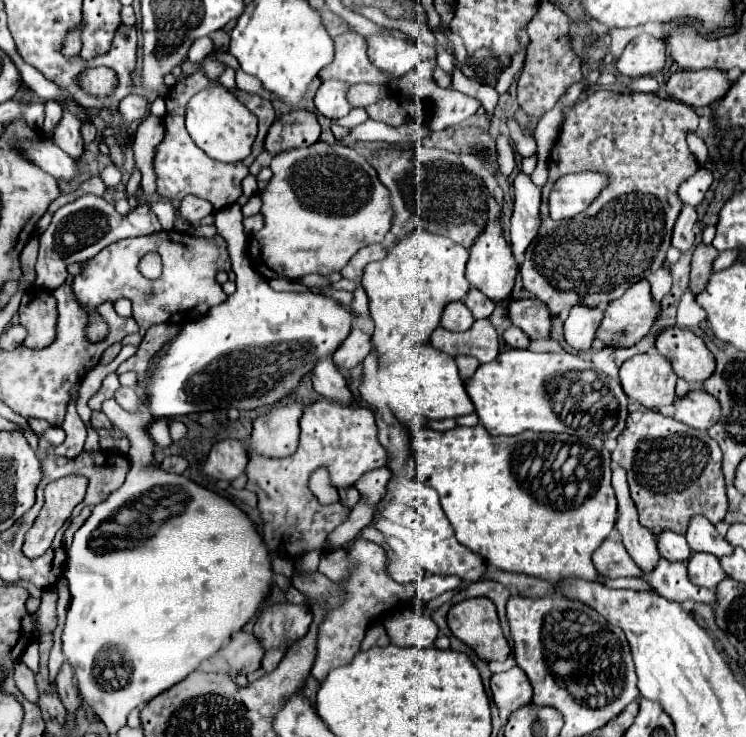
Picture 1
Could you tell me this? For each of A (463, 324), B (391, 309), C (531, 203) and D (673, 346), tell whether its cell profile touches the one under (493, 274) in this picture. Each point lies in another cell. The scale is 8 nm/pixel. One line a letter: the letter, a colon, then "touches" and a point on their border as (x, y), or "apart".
A: apart
B: touches (464, 270)
C: touches (513, 255)
D: apart

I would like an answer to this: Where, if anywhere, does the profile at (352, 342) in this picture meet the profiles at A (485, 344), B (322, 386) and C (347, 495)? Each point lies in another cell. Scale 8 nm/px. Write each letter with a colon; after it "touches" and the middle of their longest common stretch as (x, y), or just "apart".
A: apart
B: touches (336, 365)
C: apart

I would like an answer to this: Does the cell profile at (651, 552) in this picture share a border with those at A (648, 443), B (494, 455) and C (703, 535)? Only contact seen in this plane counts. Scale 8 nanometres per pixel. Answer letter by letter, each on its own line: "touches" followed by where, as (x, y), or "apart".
A: touches (633, 499)
B: touches (614, 495)
C: apart

